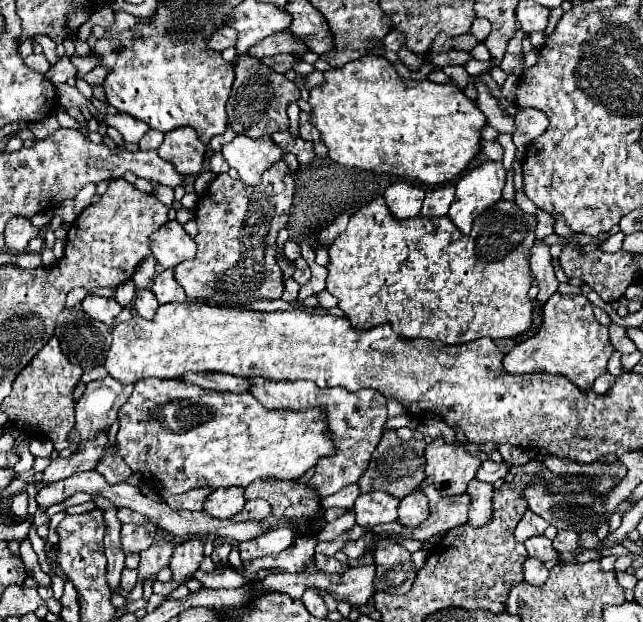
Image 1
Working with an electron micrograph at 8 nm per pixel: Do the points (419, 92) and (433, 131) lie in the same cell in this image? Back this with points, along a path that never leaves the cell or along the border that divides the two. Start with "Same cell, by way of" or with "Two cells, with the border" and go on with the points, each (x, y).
Same cell, by way of (422, 112)

